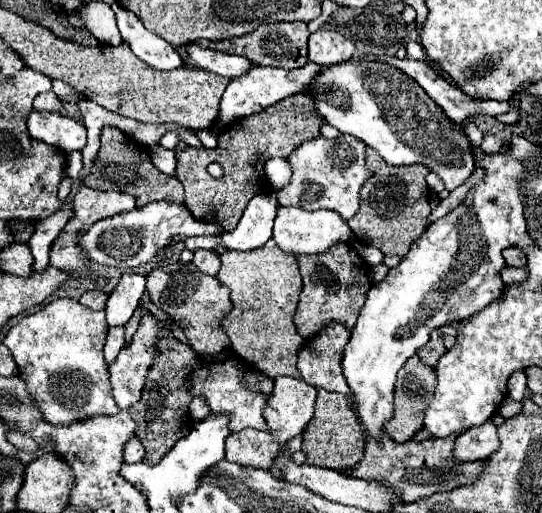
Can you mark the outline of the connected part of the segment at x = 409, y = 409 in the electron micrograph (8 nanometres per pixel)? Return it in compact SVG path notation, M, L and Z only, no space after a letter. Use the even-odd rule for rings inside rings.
M412 356L410 360L406 360L406 364L398 372L398 380L396 380L396 388L394 388L394 414L384 424L384 428L392 436L392 440L408 442L414 438L414 434L422 428L422 418L424 418L428 404L432 402L434 388L436 388L434 368L422 364L418 356Z

